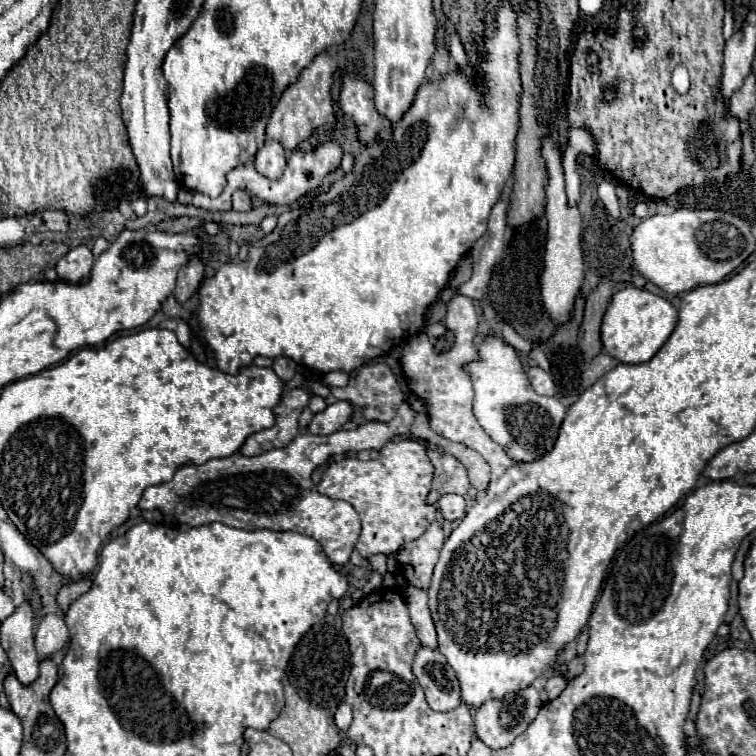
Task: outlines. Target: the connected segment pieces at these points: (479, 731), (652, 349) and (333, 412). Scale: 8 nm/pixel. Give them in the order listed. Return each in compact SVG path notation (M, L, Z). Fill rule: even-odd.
M526 686L518 692L510 692L502 700L488 700L474 714L476 736L494 750L506 748L508 744L512 744L512 740L520 732L524 732L532 724L532 720L538 716L540 708L542 708L542 700L540 700L540 694L534 686Z
M628 286L614 294L608 312L604 314L604 322L602 322L604 352L608 352L612 358L624 364L648 362L660 350L660 346L670 338L676 320L678 320L678 312L668 300L648 290L638 290Z
M336 402L336 404L330 404L324 412L318 412L314 414L312 422L308 424L306 432L310 434L332 434L336 430L340 430L352 416L354 408L348 404L348 402Z

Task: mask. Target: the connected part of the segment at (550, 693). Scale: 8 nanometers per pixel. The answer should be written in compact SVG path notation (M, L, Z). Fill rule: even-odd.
M552 676L552 678L548 678L546 688L542 690L542 700L546 702L546 700L558 698L560 692L564 690L564 686L566 686L566 678L564 676Z

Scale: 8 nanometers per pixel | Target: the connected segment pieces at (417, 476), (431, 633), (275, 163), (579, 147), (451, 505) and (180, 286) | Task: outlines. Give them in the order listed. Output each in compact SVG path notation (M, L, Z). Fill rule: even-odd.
M418 440L388 442L378 460L362 462L344 458L332 462L318 484L318 492L328 498L350 502L362 520L362 534L356 550L362 556L396 554L404 544L420 538L436 520L436 508L426 504L434 468L426 456L426 448Z
M408 586L408 590L406 590L406 604L408 604L410 618L412 618L412 624L416 628L416 634L420 638L420 642L424 646L428 646L428 648L436 648L438 646L438 638L436 638L434 622L430 618L426 592L422 588Z
M266 140L264 146L258 150L254 164L262 176L266 176L270 180L278 180L286 168L284 148L280 144L276 144L274 140Z
M570 128L568 132L568 144L562 152L562 166L564 166L564 178L566 178L566 192L568 194L580 194L580 176L576 170L576 156L578 154L596 154L594 138L584 128Z
M444 494L440 496L440 500L436 502L436 506L440 508L440 514L444 516L444 520L460 520L464 514L466 514L466 498L464 496L458 496L458 494Z
M192 258L184 268L180 268L178 272L178 280L176 280L176 290L174 290L174 296L176 296L176 302L184 304L188 302L190 298L196 296L200 284L204 280L204 264L198 260L198 258Z

